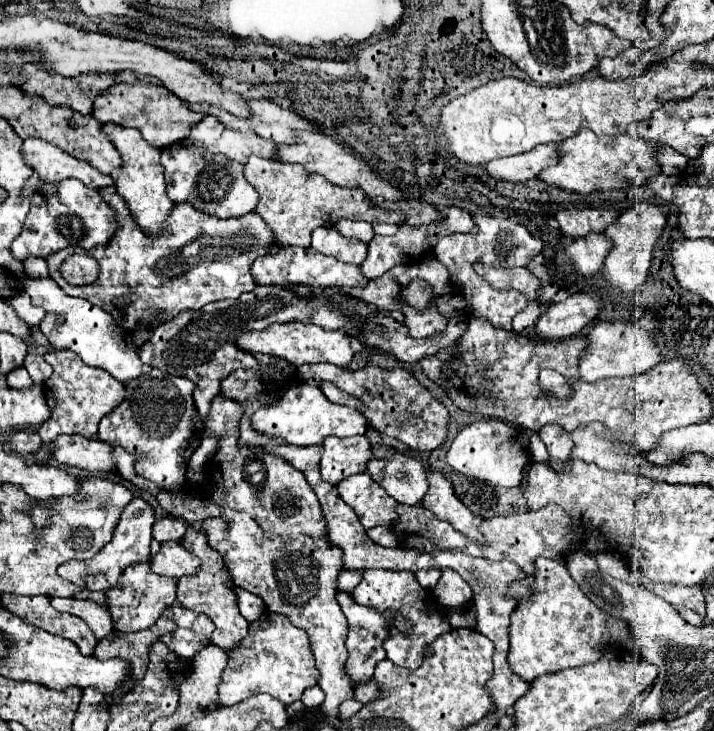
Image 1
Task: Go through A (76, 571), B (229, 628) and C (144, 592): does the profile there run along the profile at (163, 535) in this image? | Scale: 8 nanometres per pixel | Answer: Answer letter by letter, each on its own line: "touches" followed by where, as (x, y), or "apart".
A: touches (151, 528)
B: touches (184, 533)
C: apart

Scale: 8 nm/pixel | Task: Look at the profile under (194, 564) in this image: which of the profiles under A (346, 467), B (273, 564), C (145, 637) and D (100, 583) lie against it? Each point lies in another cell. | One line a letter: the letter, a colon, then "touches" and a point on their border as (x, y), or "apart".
A: apart
B: apart
C: apart
D: apart

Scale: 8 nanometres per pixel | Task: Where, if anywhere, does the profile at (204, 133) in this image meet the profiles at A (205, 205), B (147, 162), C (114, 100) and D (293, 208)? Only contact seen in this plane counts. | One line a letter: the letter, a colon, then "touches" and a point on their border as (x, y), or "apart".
A: touches (214, 154)
B: apart
C: touches (195, 125)
D: touches (259, 156)

